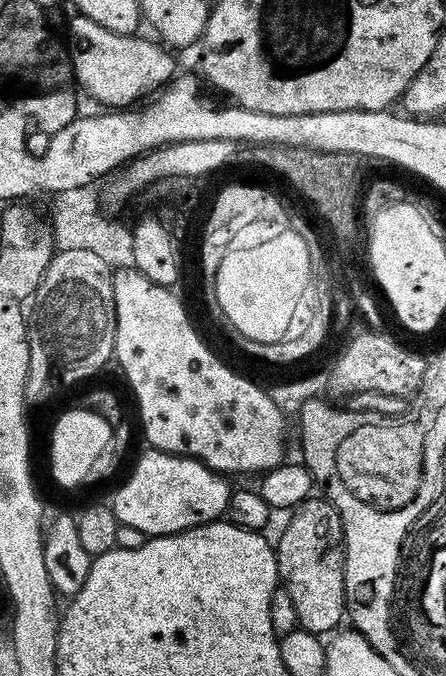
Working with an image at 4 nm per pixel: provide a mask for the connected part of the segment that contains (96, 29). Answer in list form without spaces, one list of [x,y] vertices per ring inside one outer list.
[[[72,14],[68,20],[66,47],[75,83],[81,89],[84,87],[98,103],[109,104],[107,107],[112,110],[127,109],[147,92],[163,89],[177,75],[173,53],[163,43],[155,39],[143,40],[140,36],[123,36],[100,24],[103,23],[91,16]]]

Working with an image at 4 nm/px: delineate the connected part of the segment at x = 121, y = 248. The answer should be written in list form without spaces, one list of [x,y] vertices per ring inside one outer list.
[[[92,181],[82,186],[61,188],[52,200],[52,224],[50,231],[53,245],[57,251],[62,250],[89,250],[98,255],[98,258],[107,264],[108,268],[126,269],[135,267],[134,240],[132,228],[118,220],[104,218],[98,208],[98,200],[102,194],[99,183]]]

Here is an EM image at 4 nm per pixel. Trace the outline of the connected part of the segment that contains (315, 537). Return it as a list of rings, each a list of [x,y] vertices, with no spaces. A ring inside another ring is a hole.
[[[309,498],[291,513],[288,525],[280,536],[280,541],[275,541],[276,549],[276,574],[279,583],[284,587],[290,599],[294,602],[294,611],[297,614],[299,627],[307,632],[317,634],[331,633],[341,627],[340,619],[343,621],[346,616],[346,605],[344,603],[344,541],[346,533],[344,521],[339,507],[331,504],[333,501],[316,500]]]

